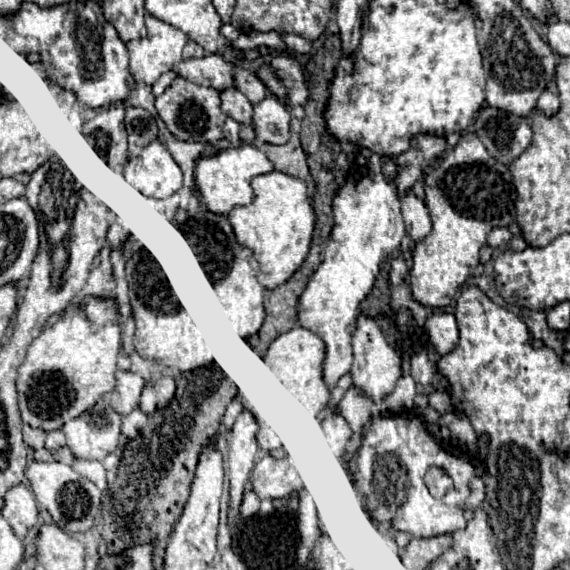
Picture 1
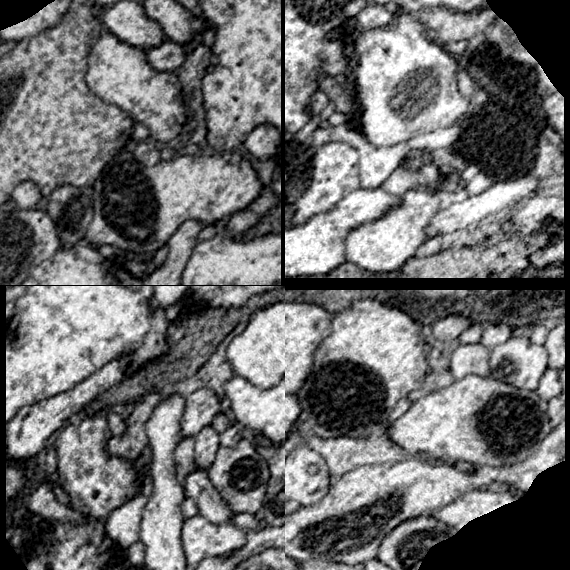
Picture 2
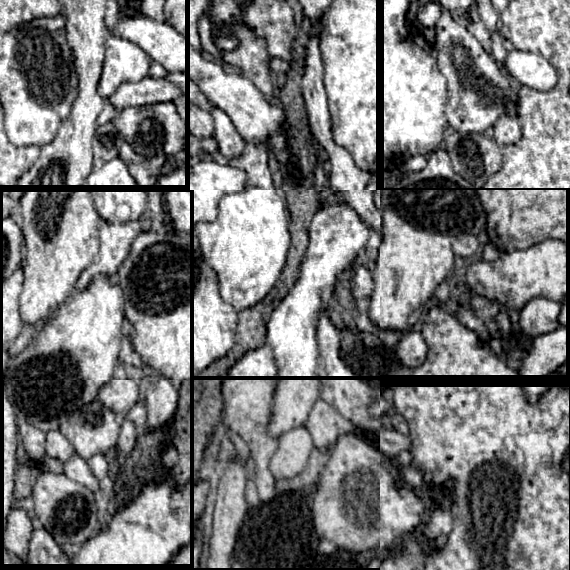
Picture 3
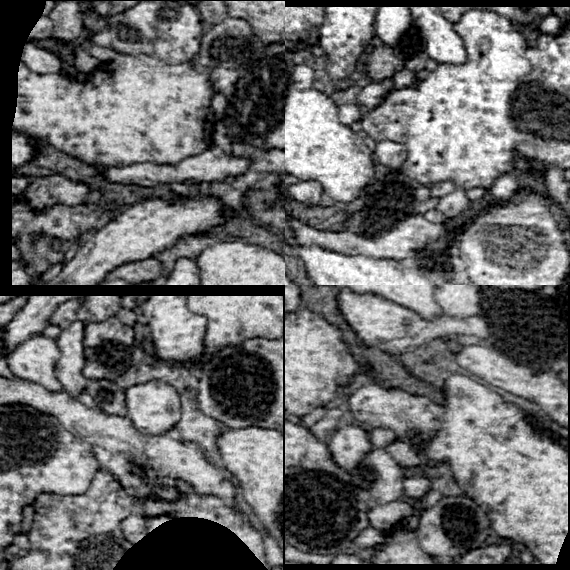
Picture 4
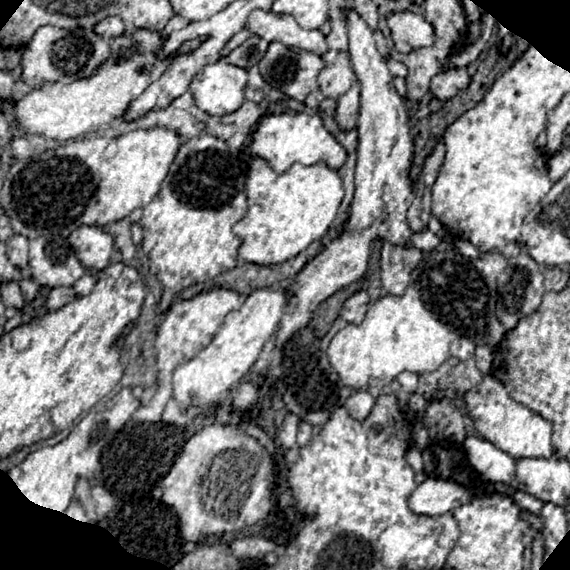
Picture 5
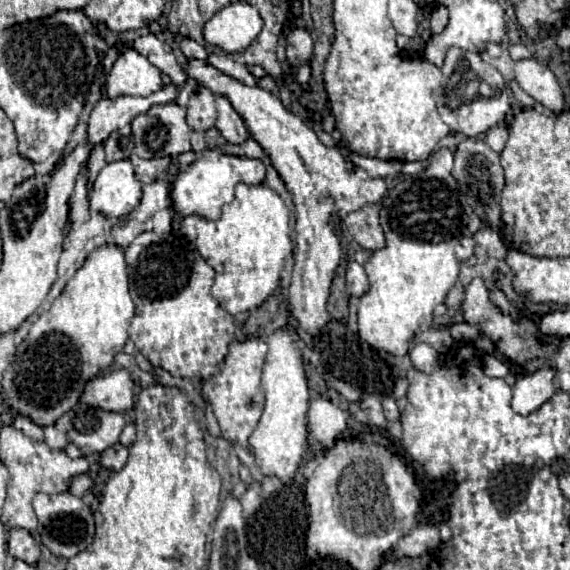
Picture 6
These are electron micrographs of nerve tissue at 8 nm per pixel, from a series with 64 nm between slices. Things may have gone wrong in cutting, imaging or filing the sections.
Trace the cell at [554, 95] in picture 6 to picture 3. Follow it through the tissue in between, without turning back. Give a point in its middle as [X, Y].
[531, 70]

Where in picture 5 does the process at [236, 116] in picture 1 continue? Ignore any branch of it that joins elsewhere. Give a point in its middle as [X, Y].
[337, 76]

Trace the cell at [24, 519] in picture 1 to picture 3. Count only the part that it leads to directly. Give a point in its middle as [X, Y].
[16, 538]

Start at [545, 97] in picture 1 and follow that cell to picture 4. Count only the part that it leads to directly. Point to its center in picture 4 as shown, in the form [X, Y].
[213, 10]

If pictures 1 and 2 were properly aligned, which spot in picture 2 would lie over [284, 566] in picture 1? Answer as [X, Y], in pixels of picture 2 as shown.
[514, 119]

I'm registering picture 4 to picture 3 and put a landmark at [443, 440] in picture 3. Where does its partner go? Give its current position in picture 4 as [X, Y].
[473, 148]

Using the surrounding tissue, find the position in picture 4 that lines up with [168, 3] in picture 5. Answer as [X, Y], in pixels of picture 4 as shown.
[92, 487]

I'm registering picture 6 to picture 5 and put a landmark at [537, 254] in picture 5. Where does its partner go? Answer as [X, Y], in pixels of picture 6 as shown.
[469, 129]

